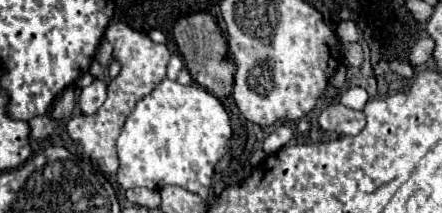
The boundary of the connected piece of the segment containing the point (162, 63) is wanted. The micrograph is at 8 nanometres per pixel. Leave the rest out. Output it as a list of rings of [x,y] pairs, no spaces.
[[[123,22],[109,24],[105,38],[113,44],[113,60],[121,64],[121,72],[115,80],[109,80],[107,100],[99,108],[99,112],[93,116],[73,116],[67,122],[67,132],[73,138],[73,142],[79,146],[79,150],[85,152],[99,166],[99,170],[103,174],[115,174],[119,168],[115,140],[117,140],[127,116],[133,112],[135,104],[165,78],[165,70],[167,70],[171,52],[165,44],[155,44],[147,34],[131,30]]]

